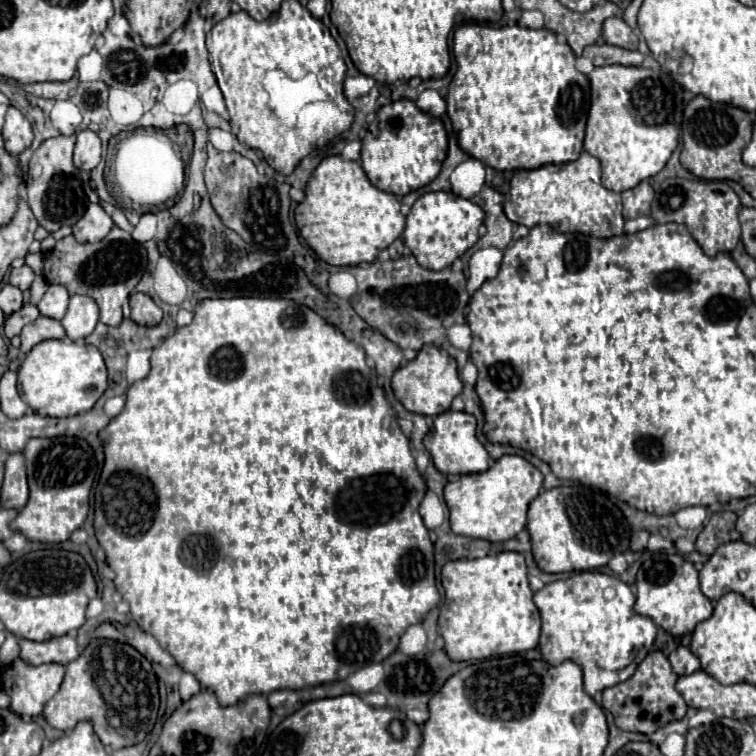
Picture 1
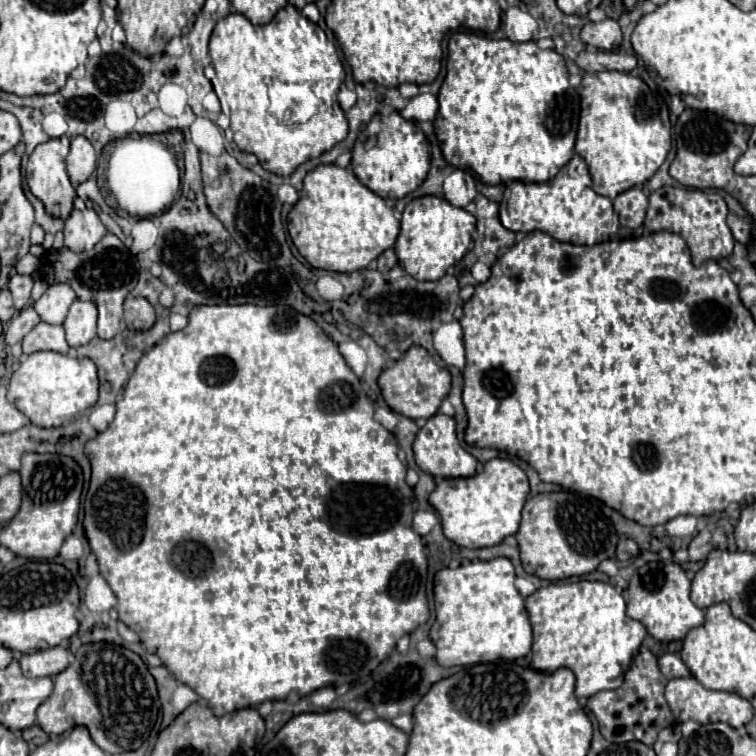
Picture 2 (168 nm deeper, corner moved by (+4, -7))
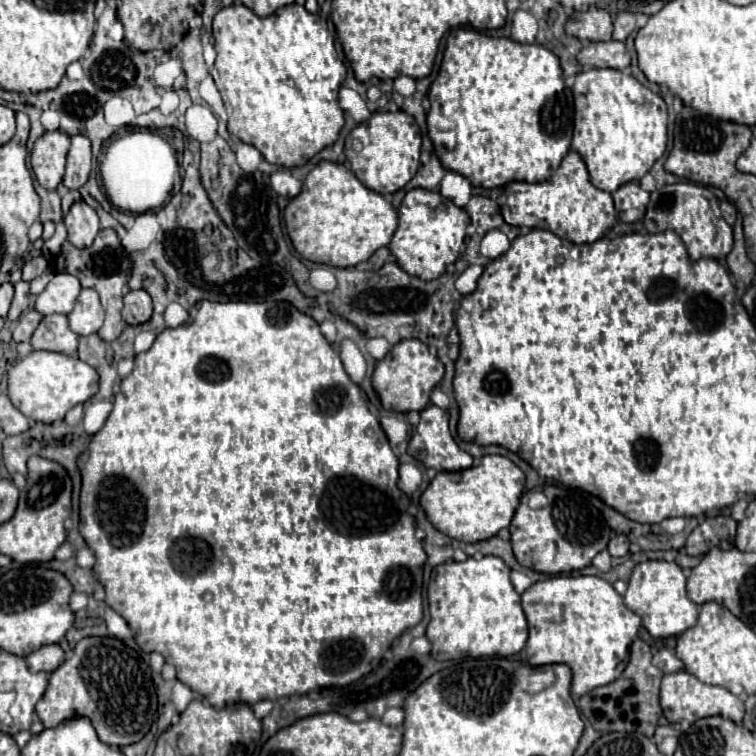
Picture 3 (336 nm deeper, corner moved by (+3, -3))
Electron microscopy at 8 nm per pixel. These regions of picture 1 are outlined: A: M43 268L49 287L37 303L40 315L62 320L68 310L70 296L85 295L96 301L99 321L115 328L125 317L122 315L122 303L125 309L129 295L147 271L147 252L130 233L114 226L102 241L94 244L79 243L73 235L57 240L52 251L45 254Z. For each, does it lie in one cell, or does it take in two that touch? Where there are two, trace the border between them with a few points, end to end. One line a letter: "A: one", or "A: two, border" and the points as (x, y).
A: two, border (49, 284), (61, 284), (71, 295)

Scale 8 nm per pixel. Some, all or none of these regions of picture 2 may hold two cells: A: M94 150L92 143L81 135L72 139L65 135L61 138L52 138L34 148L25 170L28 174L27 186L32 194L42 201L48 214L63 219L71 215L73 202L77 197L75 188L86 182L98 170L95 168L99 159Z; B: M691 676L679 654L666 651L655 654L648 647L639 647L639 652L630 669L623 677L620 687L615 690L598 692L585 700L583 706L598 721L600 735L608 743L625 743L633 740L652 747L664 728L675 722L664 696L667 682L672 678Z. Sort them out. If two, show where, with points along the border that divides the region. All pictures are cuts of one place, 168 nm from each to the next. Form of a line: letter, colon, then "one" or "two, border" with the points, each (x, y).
A: two, border (71, 139), (64, 161), (69, 181), (75, 187)
B: two, border (658, 654), (656, 657), (657, 665), (669, 678)

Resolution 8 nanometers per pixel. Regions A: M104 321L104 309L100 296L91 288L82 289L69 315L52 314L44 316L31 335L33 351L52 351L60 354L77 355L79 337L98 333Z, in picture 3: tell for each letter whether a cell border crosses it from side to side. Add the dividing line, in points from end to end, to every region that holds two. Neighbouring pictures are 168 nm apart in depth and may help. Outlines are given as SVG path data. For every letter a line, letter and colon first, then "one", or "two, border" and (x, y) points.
A: two, border (68, 315), (68, 326), (79, 336)

